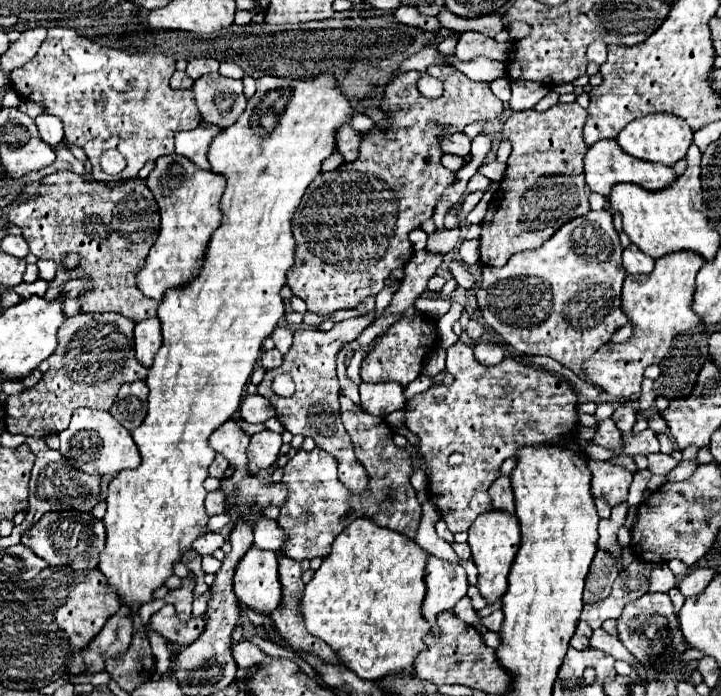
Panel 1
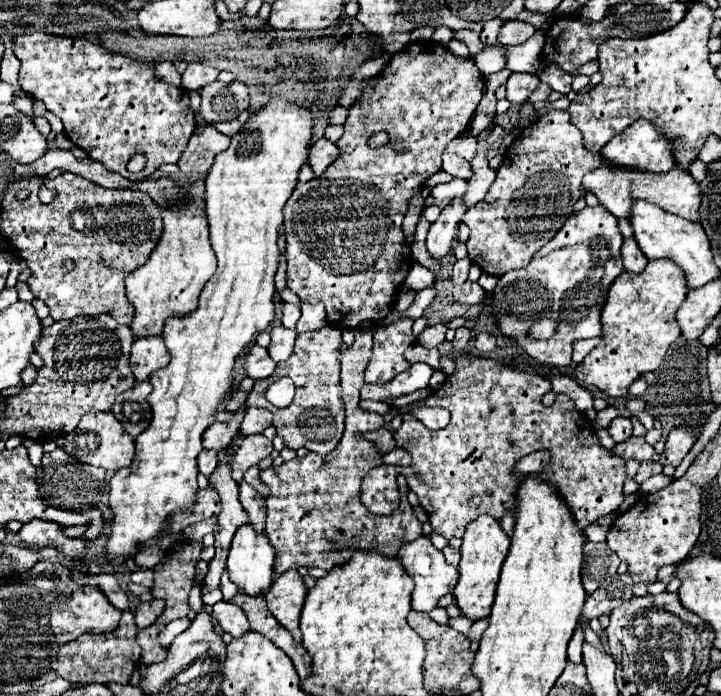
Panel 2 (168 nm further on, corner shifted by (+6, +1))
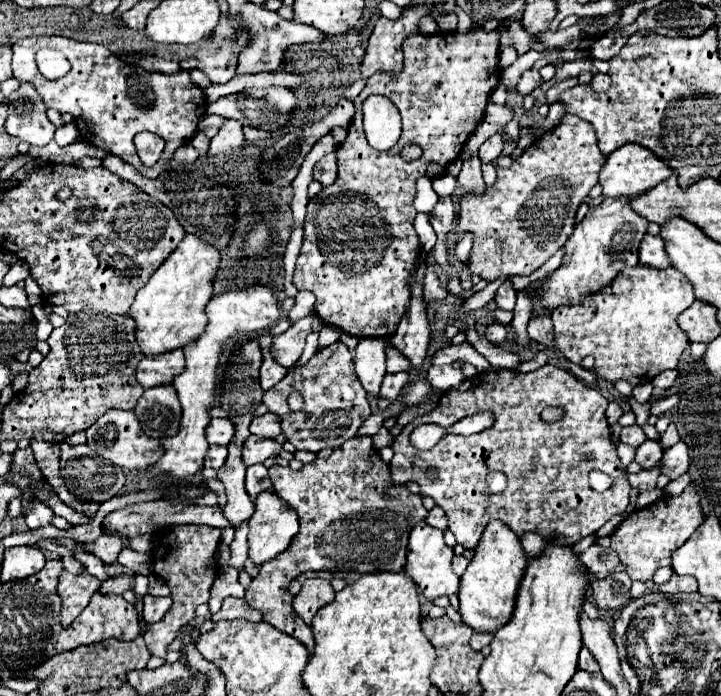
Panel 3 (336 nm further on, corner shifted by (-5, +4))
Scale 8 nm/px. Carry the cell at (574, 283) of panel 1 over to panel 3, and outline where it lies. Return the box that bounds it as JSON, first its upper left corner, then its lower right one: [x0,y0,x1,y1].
[532,197,648,311]

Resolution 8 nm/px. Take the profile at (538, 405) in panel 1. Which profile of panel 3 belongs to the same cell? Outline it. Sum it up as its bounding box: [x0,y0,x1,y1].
[388,365,632,549]

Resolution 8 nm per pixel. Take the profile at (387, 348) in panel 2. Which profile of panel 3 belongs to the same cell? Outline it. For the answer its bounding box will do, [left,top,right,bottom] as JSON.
[380,373,408,401]

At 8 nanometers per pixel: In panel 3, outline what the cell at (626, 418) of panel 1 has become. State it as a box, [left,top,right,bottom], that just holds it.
[620,425,646,447]

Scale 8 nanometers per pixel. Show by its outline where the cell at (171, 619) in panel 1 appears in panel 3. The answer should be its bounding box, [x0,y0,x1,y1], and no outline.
[142,595,172,623]

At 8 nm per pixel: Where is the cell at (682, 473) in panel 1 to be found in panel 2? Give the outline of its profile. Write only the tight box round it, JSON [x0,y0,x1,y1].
[639,474,671,494]

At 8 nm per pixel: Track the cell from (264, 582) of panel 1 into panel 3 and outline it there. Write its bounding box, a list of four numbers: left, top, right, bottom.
[248,493,298,567]

